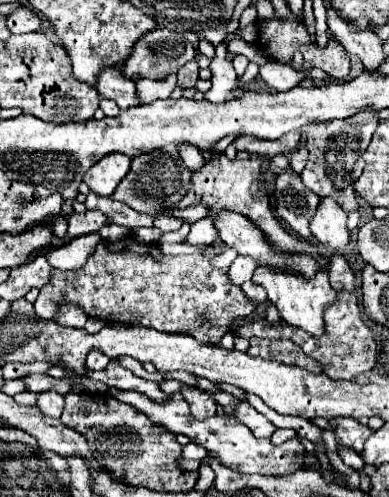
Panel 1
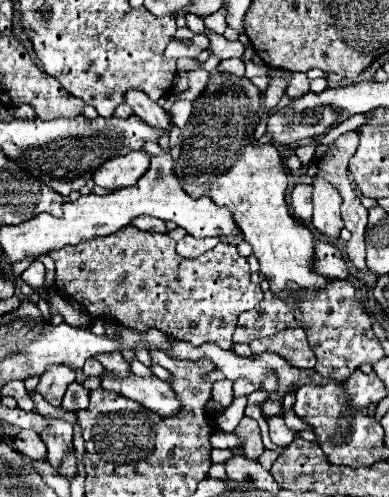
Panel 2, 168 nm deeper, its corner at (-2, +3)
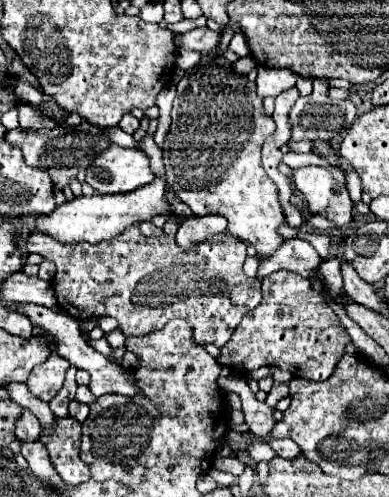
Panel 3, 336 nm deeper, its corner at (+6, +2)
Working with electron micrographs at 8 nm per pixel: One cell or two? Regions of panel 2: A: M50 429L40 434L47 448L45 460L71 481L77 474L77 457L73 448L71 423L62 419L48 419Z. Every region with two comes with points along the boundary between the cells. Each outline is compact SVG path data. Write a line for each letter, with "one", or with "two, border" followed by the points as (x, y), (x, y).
A: two, border (73, 448), (59, 464), (59, 470)

